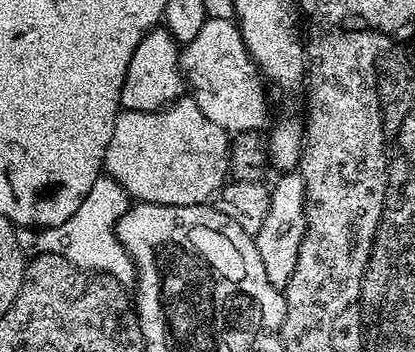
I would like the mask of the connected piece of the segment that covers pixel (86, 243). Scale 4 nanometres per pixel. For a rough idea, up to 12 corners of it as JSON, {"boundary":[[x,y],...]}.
{"boundary":[[114,178],[91,184],[71,220],[17,230],[19,248],[134,285],[117,239],[131,199]]}

